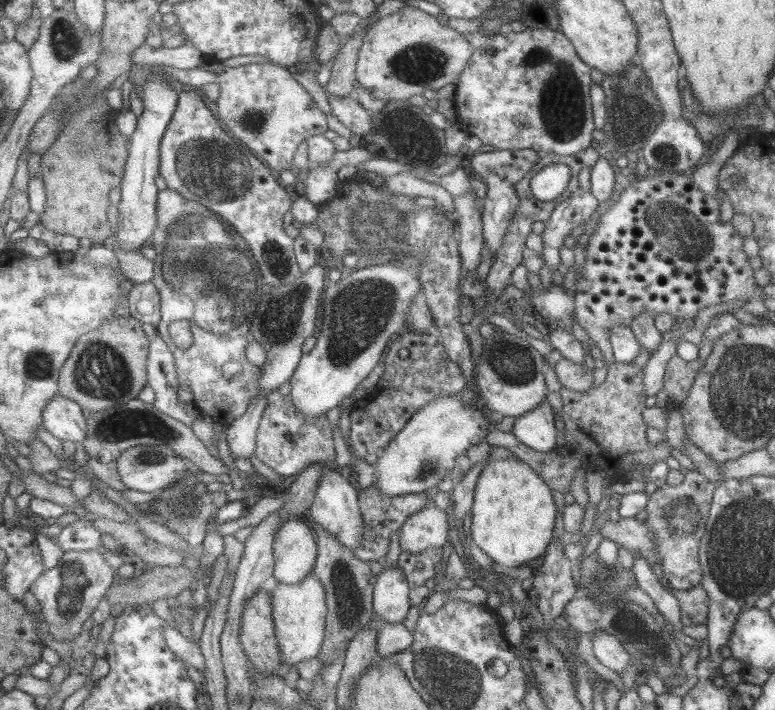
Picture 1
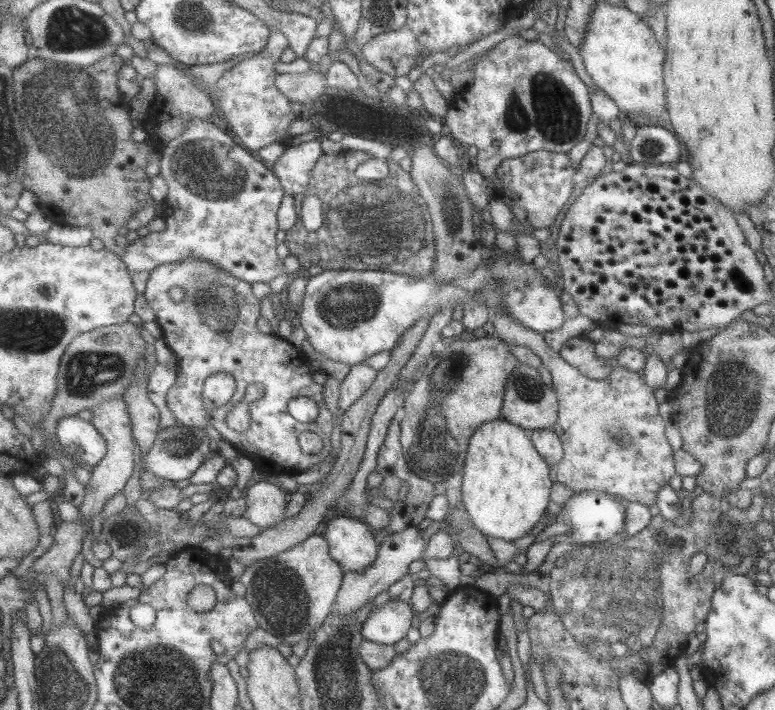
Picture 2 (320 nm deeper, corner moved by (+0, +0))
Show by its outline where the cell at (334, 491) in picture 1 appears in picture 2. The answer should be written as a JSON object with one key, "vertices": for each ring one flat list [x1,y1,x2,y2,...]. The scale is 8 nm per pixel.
{"vertices":[[354,516,331,517,326,527,325,536,330,542,332,556,343,566,345,572,363,573,375,565,378,556,378,542,374,530,365,523,364,519]]}

